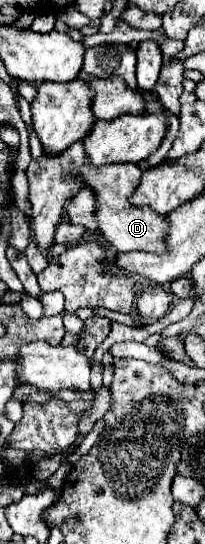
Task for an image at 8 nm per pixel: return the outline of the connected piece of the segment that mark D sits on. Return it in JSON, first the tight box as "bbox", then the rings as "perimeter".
{"bbox":[78,164,168,252],"perimeter":[[[92,164],[82,166],[82,174],[78,180],[90,188],[96,196],[96,220],[98,220],[98,230],[106,238],[108,244],[112,244],[118,252],[132,252],[132,250],[146,250],[146,252],[164,252],[164,236],[168,230],[166,216],[156,214],[150,208],[134,208],[130,206],[128,198],[136,190],[140,182],[142,168],[138,164],[120,164],[120,166],[104,166],[104,168],[94,168]]]}

